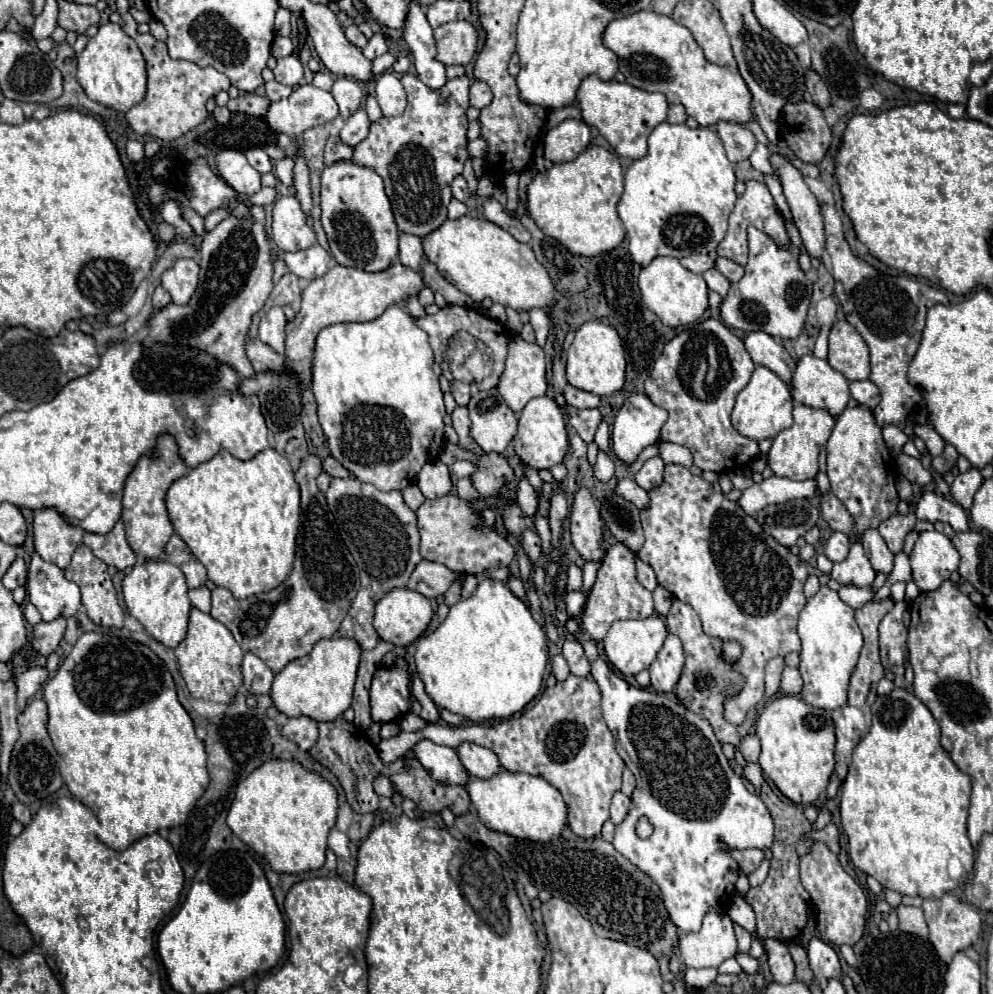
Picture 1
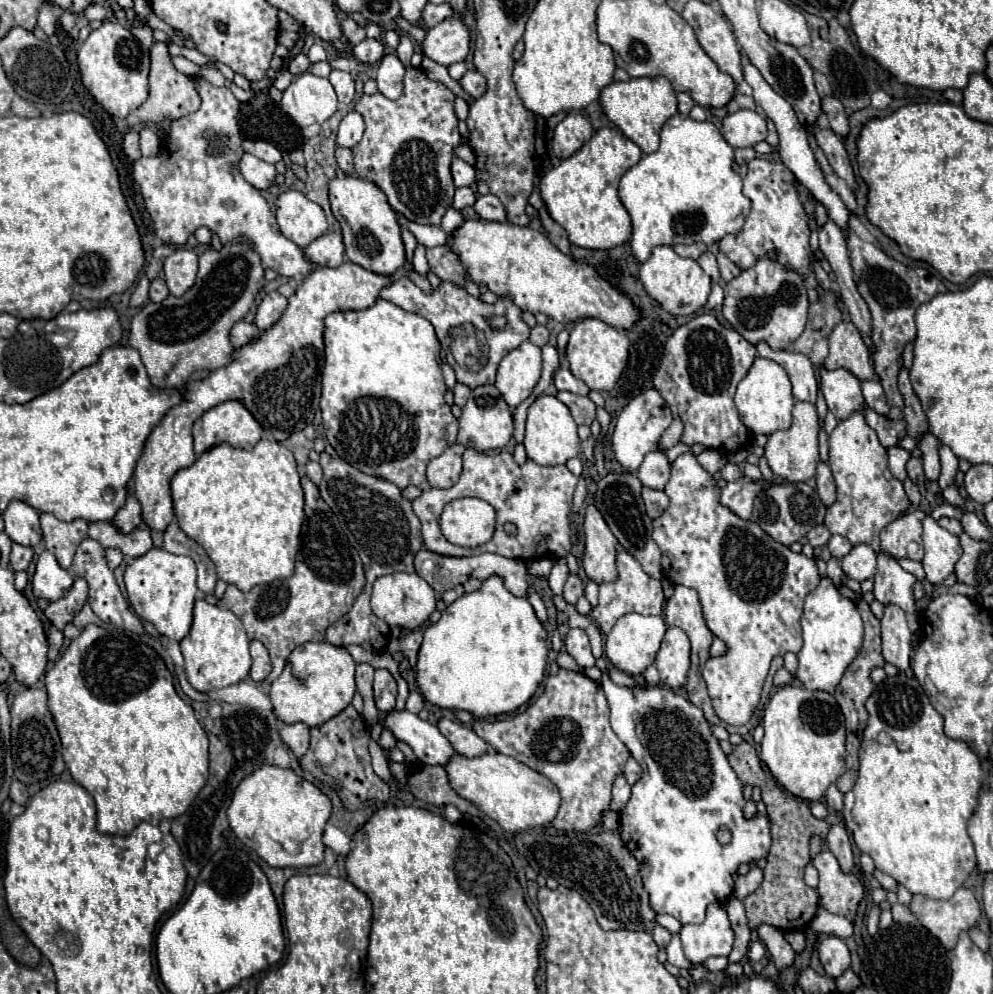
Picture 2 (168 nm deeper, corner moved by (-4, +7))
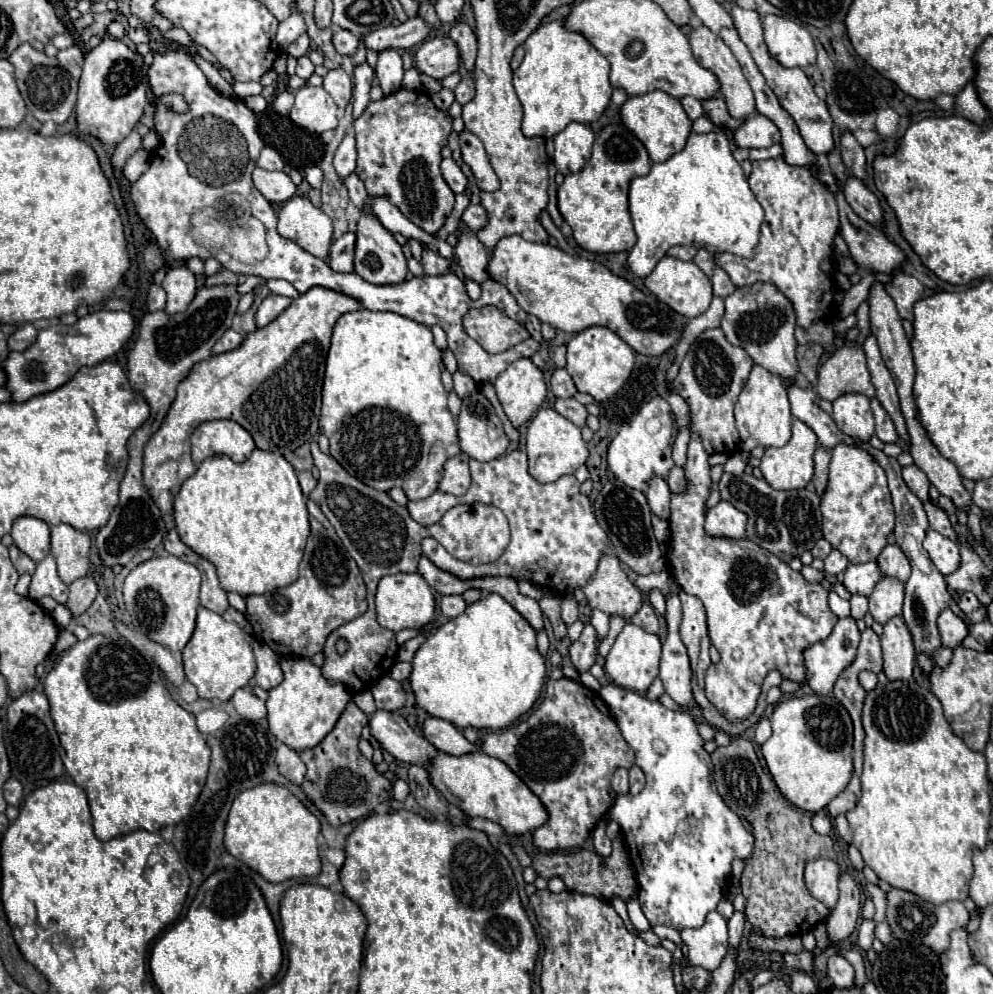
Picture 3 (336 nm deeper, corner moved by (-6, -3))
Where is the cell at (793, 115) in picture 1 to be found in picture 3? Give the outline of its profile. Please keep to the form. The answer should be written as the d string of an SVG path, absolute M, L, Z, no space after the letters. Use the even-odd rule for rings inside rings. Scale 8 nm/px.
M849 175L847 181L843 183L843 193L845 193L845 199L851 205L851 209L861 219L865 219L867 223L873 223L873 225L881 223L883 213L881 213L881 207L879 207L879 199L863 185L863 181Z

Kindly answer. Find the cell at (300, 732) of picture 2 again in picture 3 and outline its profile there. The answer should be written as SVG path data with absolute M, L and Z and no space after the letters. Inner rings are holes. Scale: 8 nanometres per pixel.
M279 745L277 747L277 765L279 765L279 771L291 779L295 785L301 785L303 783L303 777L305 777L305 763L301 761L299 753L287 745Z

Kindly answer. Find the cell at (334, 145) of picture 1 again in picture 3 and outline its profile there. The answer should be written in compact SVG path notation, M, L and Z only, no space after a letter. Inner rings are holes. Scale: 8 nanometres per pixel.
M351 173L349 177L345 177L343 179L343 185L347 187L347 191L349 191L349 199L359 207L359 209L365 209L367 207L367 191L365 191L365 185L361 183L361 179L355 175L355 173Z

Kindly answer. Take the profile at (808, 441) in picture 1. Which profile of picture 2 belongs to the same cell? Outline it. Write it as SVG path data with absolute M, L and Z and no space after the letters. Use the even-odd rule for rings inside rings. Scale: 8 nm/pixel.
M795 403L793 415L795 415L795 421L791 429L769 435L765 445L765 459L777 477L797 483L797 481L807 481L815 475L815 467L819 463L819 447L817 447L819 419L817 419L817 409L811 403Z

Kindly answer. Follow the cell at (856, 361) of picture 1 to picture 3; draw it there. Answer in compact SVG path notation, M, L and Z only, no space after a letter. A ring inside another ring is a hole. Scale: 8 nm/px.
M843 345L819 369L815 391L821 399L833 401L843 393L863 393L875 397L875 387L869 379L865 353L861 345Z

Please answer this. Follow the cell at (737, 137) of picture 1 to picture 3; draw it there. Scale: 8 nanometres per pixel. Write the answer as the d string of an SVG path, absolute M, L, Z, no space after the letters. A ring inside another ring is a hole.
M759 113L747 117L739 125L739 129L733 133L735 145L745 147L745 149L771 147L771 145L779 143L779 139L781 139L781 135L779 135L779 129L775 127L775 123Z

